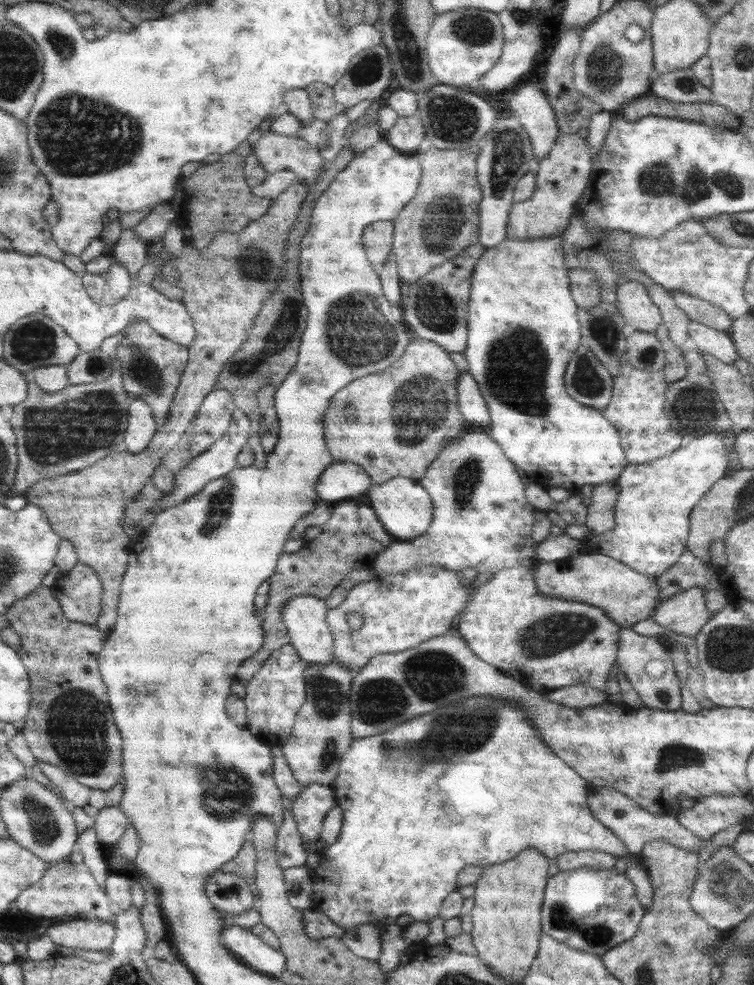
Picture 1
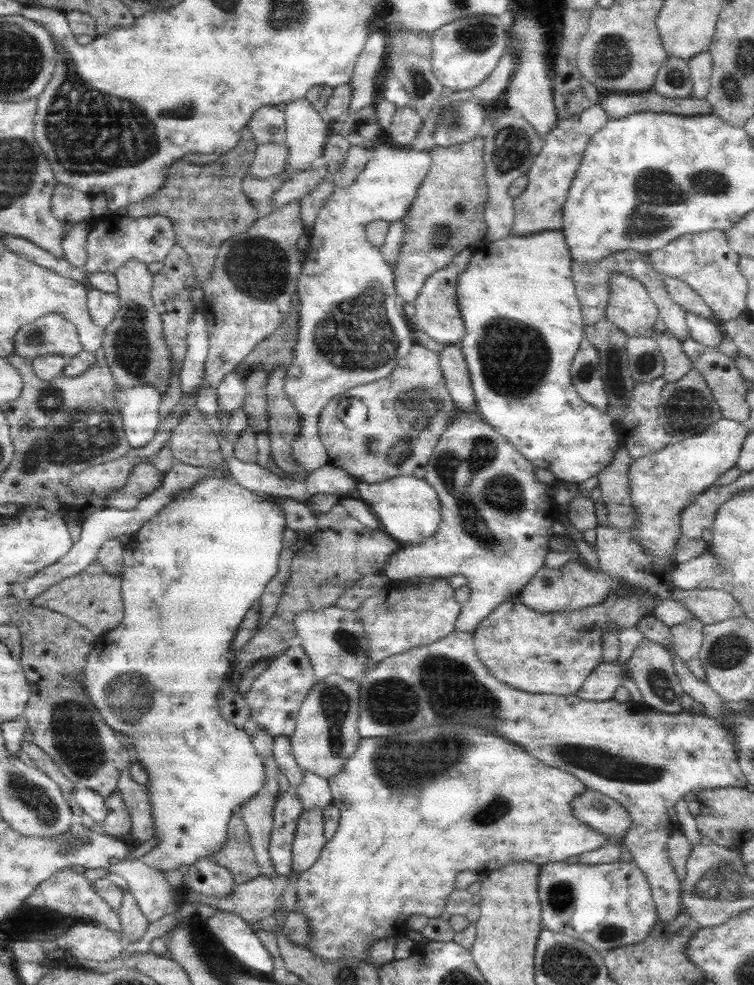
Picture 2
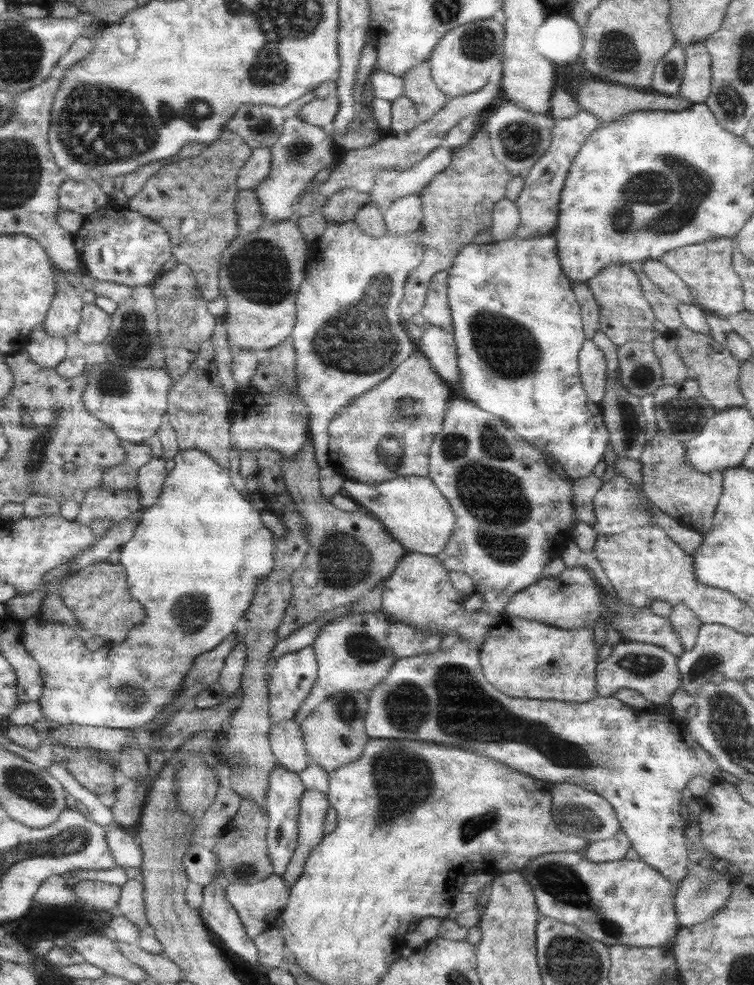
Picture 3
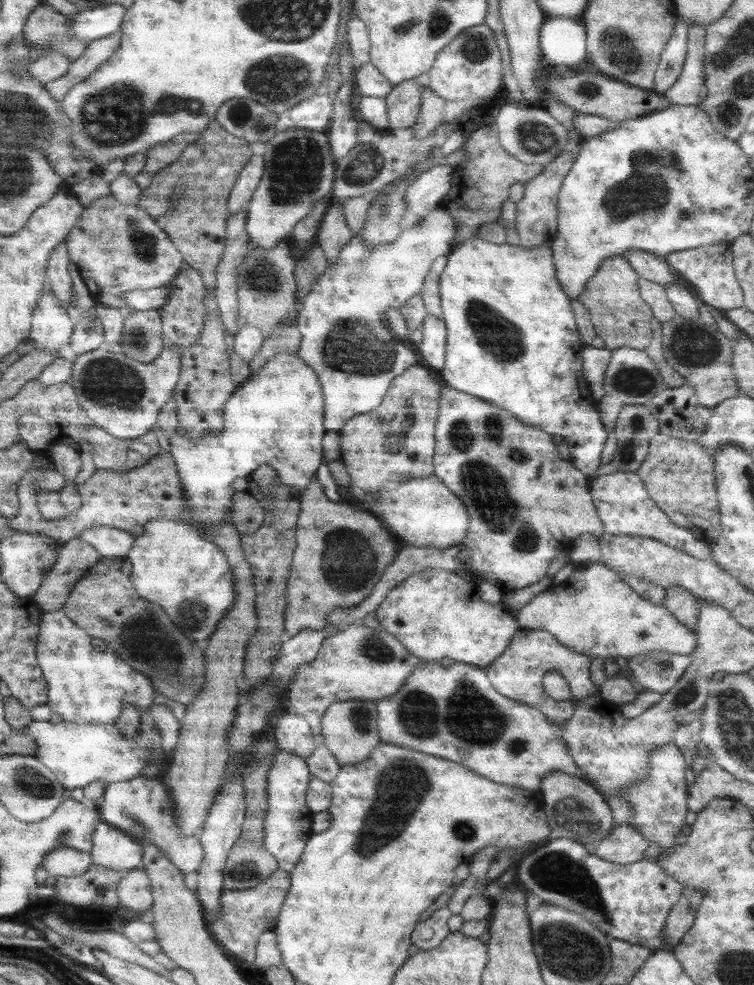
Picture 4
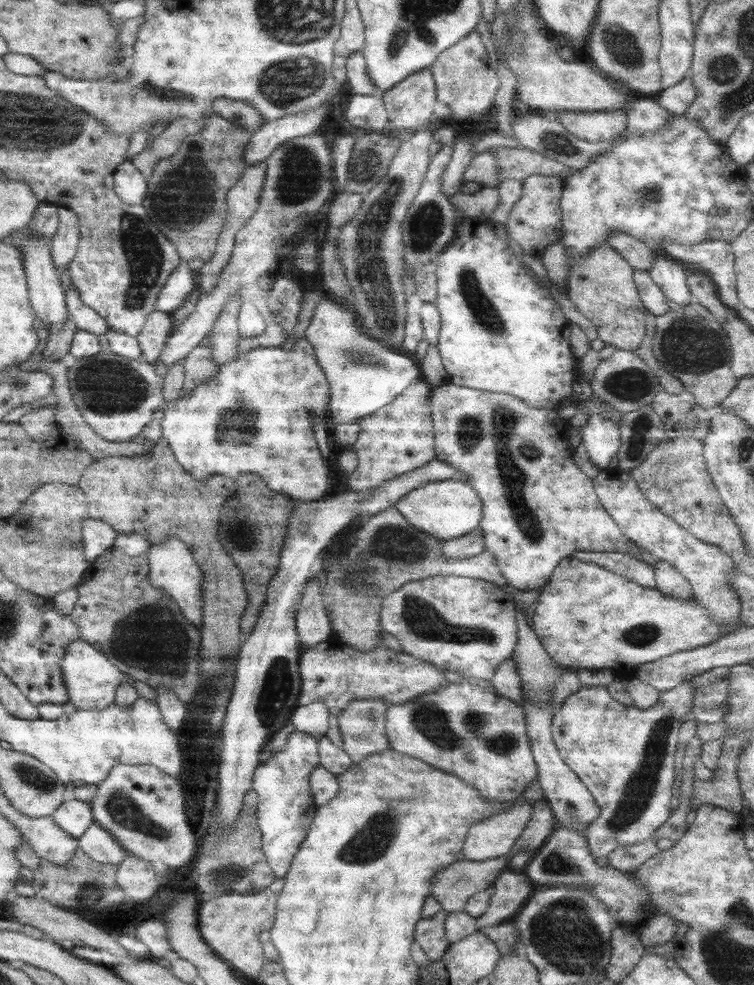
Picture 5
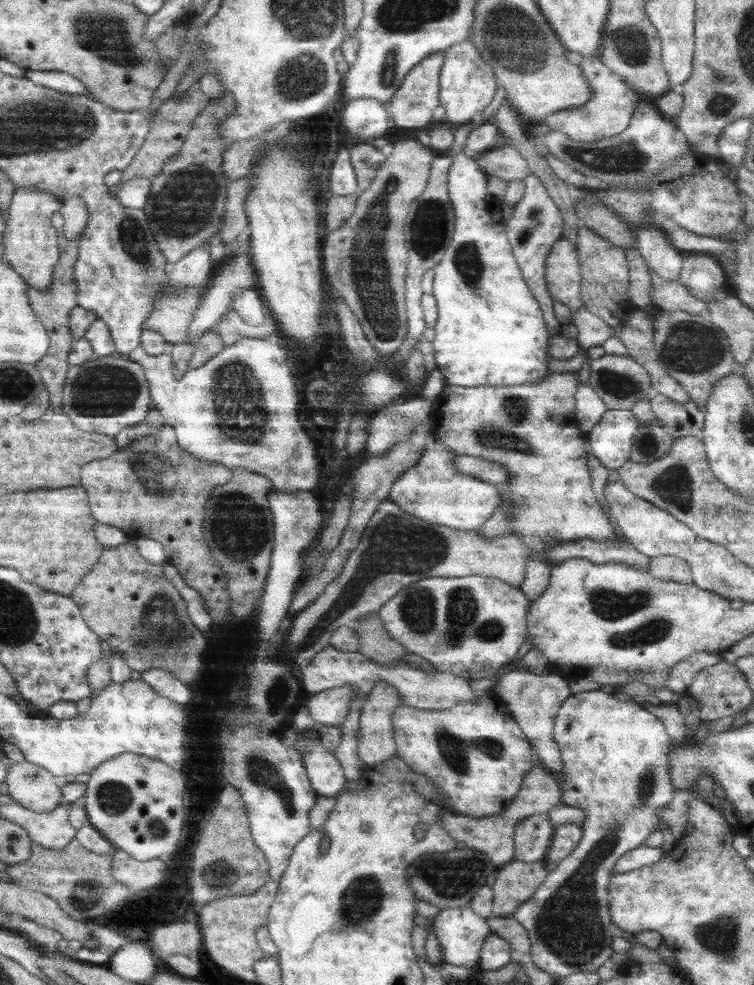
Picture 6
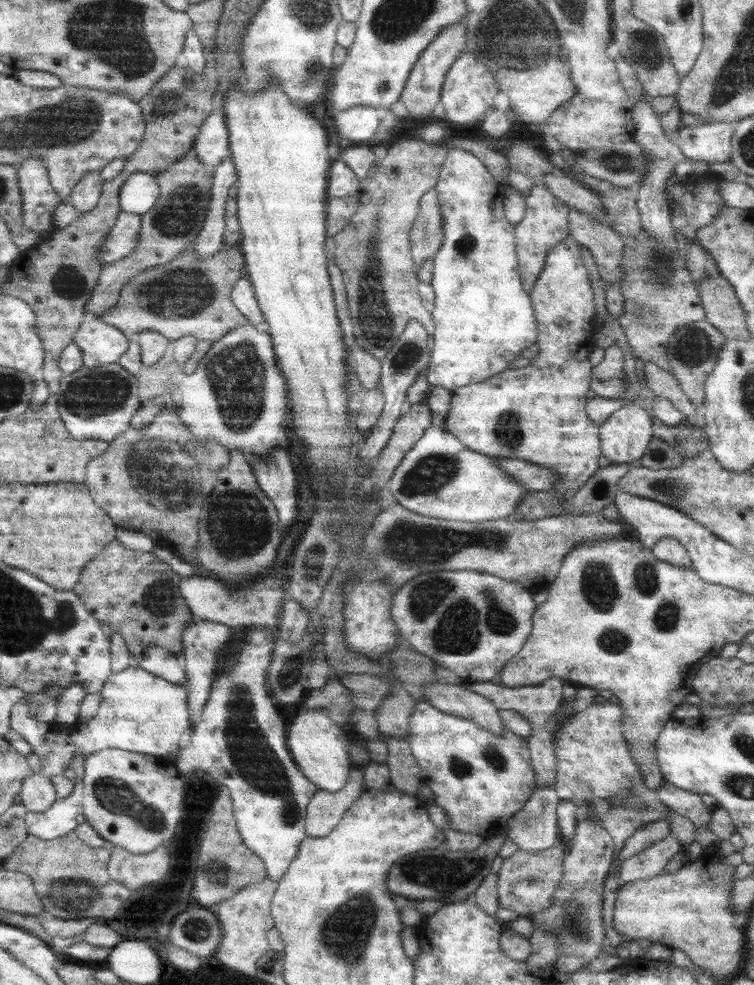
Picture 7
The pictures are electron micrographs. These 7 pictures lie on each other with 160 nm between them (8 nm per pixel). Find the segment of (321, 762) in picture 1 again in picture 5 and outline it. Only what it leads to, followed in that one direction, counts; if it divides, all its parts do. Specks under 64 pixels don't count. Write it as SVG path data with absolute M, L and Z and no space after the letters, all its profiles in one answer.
M368 699L350 702L340 713L342 750L353 763L390 748L385 729L387 709L383 700Z

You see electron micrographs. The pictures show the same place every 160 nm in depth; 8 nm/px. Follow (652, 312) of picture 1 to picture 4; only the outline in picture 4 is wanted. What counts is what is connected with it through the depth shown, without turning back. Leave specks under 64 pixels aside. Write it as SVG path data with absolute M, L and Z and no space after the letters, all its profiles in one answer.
M623 256L605 258L598 270L591 276L577 299L588 309L595 333L605 344L606 349L632 347L644 350L653 337L650 320L651 308L642 300L637 280L639 274Z

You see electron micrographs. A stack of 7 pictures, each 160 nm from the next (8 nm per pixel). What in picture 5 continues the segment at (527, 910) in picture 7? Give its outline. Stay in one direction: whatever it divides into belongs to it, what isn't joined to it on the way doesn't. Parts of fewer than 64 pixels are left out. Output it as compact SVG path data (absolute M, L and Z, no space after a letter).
M510 867L500 871L492 884L494 894L491 895L489 908L476 920L476 928L482 930L486 926L502 923L509 916L518 912L534 891L534 886L524 872L513 871Z

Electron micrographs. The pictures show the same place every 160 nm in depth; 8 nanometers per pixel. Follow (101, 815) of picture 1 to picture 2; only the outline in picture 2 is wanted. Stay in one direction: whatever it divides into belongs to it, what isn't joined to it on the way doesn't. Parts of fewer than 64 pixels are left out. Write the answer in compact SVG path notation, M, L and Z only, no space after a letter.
M116 790L105 798L104 804L107 808L107 815L104 822L99 825L99 829L106 835L123 838L131 831L133 824L122 795Z

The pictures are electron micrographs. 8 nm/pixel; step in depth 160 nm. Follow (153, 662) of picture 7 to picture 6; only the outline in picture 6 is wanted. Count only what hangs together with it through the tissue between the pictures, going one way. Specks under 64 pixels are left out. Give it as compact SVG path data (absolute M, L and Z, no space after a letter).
M152 667L140 673L140 678L145 680L158 694L171 698L178 706L184 709L191 700L191 690L187 684L178 680L173 674L160 667Z

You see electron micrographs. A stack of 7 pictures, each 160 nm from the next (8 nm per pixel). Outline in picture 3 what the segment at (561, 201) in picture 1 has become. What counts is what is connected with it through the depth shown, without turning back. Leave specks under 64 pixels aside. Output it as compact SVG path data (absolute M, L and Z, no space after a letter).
M579 109L578 114L572 118L558 118L555 119L555 126L551 129L552 142L548 150L529 168L526 173L527 177L524 179L523 189L515 200L515 204L520 213L520 224L516 232L516 236L522 239L532 239L547 235L552 235L556 230L560 193L563 189L570 165L573 163L573 158L585 143L587 136L596 130L602 124L599 118L593 114L586 112L584 109Z

